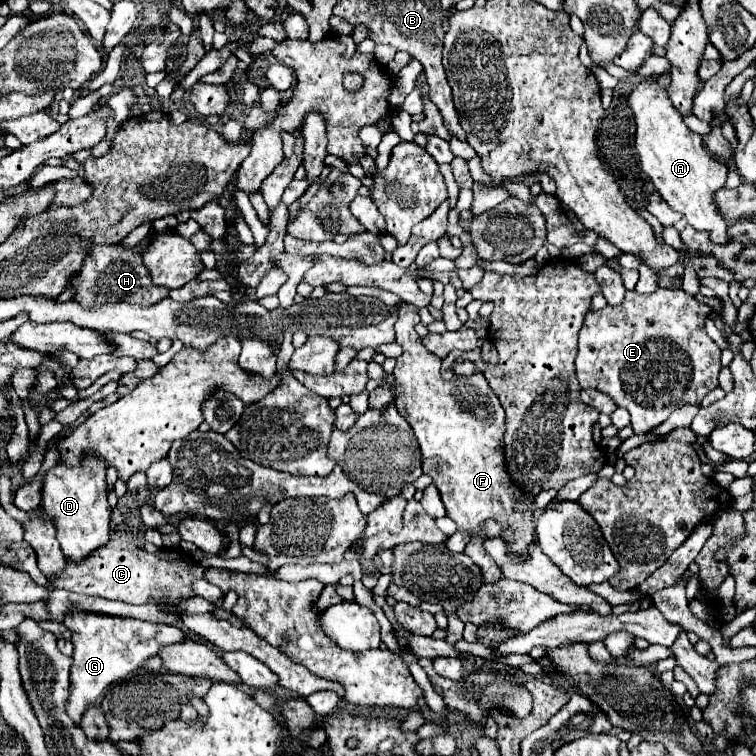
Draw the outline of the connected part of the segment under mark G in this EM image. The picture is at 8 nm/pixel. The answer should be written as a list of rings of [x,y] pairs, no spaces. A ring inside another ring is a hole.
[[[69,608],[63,624],[71,630],[71,642],[75,646],[71,666],[71,696],[67,700],[67,714],[75,722],[81,722],[83,712],[97,702],[97,698],[109,684],[127,678],[127,674],[141,668],[143,662],[155,656],[163,646],[177,644],[187,638],[185,632],[177,626],[153,624],[121,616],[105,616],[81,608]]]

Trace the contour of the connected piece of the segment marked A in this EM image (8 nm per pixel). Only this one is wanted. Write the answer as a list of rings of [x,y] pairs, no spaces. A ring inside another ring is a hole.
[[[663,74],[657,82],[645,80],[633,88],[627,100],[637,122],[635,148],[641,158],[641,168],[651,178],[657,192],[667,202],[667,206],[671,206],[671,210],[683,214],[695,230],[709,232],[709,240],[713,244],[725,244],[729,242],[729,222],[719,214],[713,194],[723,188],[729,166],[707,152],[701,136],[685,126],[681,114],[673,108],[665,92],[667,84],[667,74]]]

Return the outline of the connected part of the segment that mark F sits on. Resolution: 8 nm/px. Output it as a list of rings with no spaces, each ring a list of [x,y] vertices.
[[[403,304],[397,306],[397,310],[399,318],[395,324],[395,342],[403,348],[403,354],[397,358],[397,366],[393,370],[397,410],[411,424],[417,436],[423,456],[423,472],[429,474],[433,484],[439,488],[447,516],[457,524],[457,530],[471,536],[465,546],[465,554],[481,568],[483,584],[495,584],[503,578],[503,574],[493,558],[485,554],[483,542],[489,536],[481,532],[481,524],[493,518],[505,526],[501,538],[509,544],[515,560],[527,558],[527,548],[537,542],[535,526],[531,522],[535,498],[511,482],[507,472],[503,454],[503,408],[479,370],[475,372],[475,380],[455,378],[453,382],[445,382],[439,374],[441,360],[425,350],[415,332],[415,324],[421,320],[417,308]]]

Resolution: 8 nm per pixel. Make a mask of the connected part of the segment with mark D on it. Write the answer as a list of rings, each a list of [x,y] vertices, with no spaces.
[[[85,458],[81,466],[55,464],[43,476],[41,508],[55,524],[57,540],[61,544],[63,554],[73,562],[87,558],[93,550],[109,542],[111,508],[107,504],[105,474],[107,466],[103,462],[97,462],[97,458]]]

